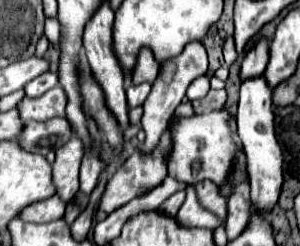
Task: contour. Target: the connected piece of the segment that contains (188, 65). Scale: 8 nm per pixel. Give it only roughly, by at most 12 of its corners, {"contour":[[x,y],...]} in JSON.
{"contour":[[192,41],[160,67],[144,101],[142,151],[152,151],[188,85],[208,69]]}

